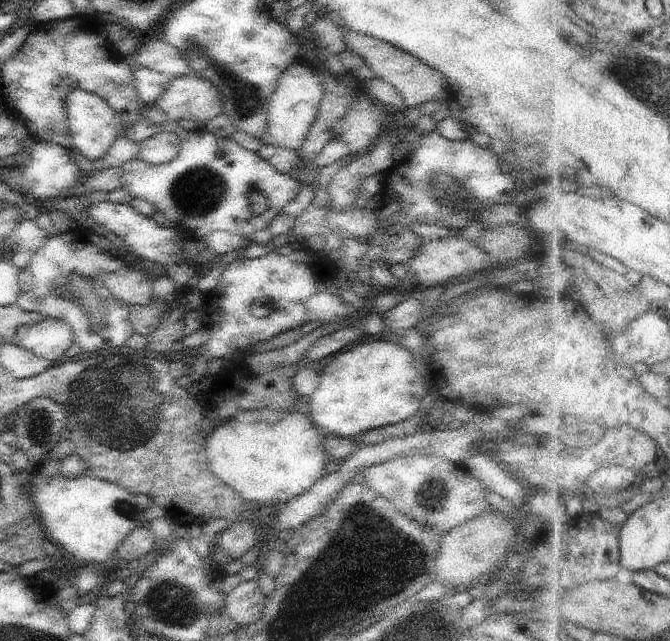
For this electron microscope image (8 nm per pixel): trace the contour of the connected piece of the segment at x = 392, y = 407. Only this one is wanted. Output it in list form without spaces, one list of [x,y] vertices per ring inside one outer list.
[[[380,340],[344,350],[319,374],[319,386],[304,410],[310,413],[314,425],[321,431],[348,439],[406,421],[420,413],[422,399],[430,391],[415,368],[417,357],[401,344]]]

